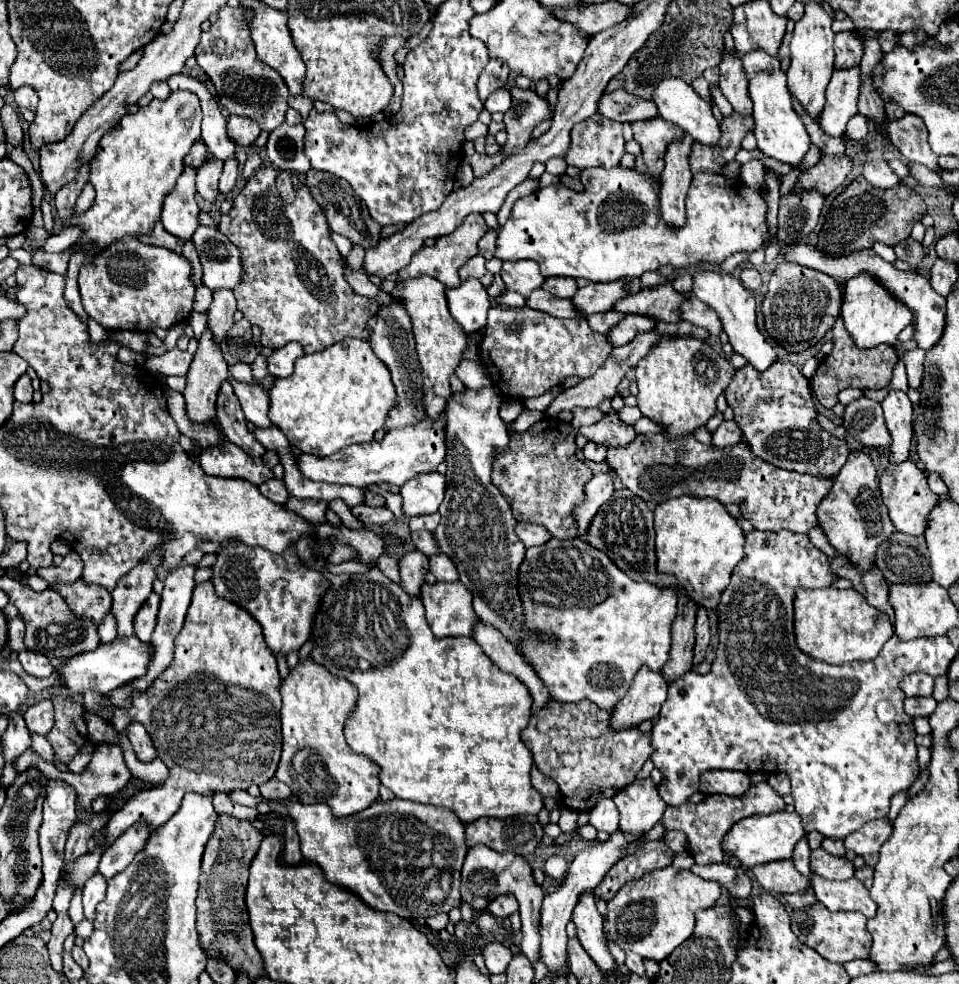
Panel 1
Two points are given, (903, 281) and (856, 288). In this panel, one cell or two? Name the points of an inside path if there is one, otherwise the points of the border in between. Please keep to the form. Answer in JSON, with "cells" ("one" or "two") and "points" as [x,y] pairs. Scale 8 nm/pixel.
{"cells":"two","points":[[846,280],[852,279],[860,274],[860,272],[873,272],[900,302],[908,306],[909,311],[913,312],[915,319]]}

